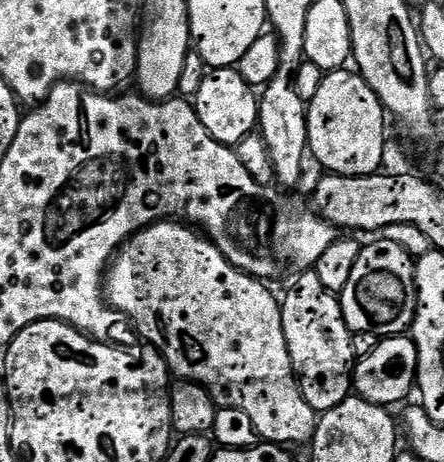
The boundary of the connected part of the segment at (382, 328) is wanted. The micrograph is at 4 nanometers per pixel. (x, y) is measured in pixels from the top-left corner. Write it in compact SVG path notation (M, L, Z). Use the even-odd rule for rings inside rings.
M383 237L374 239L374 243L362 246L359 261L355 261L347 285L339 292L343 317L350 331L358 336L404 335L417 316L417 264L407 249Z

